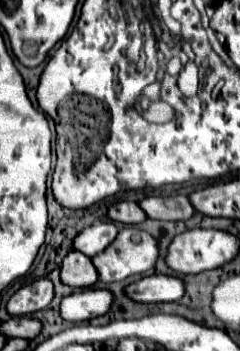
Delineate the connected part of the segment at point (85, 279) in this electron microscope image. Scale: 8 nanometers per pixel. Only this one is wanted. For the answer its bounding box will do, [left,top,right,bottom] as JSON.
[60,250,98,288]

